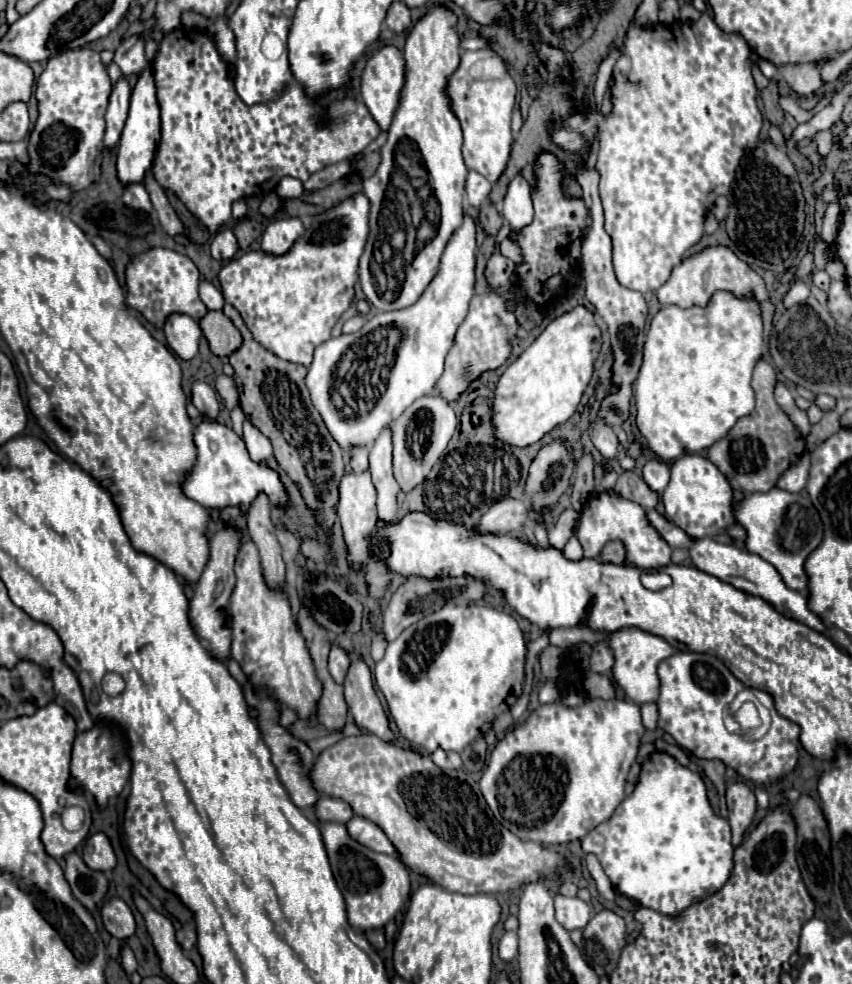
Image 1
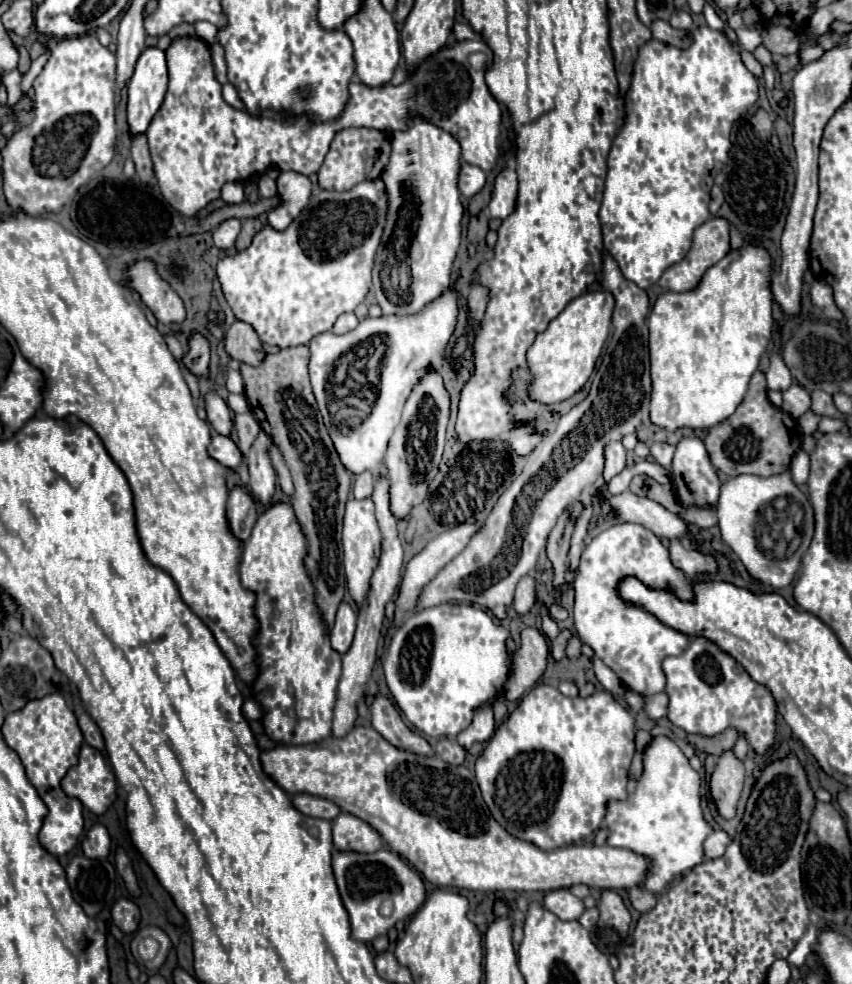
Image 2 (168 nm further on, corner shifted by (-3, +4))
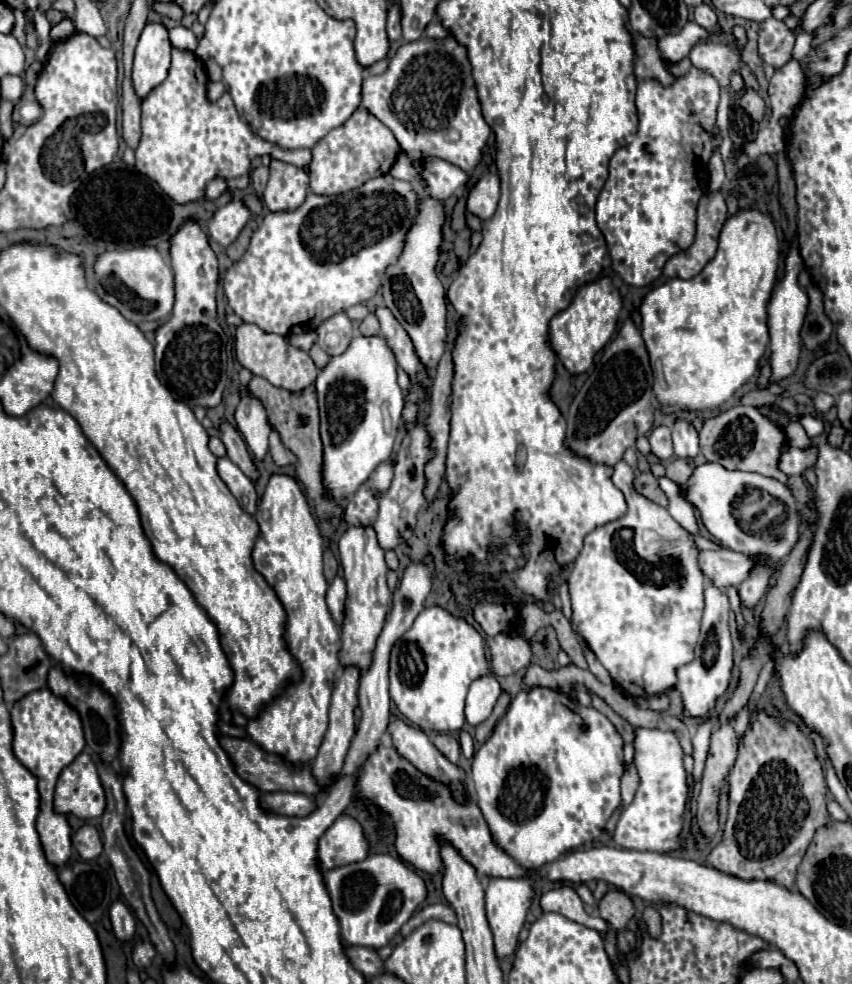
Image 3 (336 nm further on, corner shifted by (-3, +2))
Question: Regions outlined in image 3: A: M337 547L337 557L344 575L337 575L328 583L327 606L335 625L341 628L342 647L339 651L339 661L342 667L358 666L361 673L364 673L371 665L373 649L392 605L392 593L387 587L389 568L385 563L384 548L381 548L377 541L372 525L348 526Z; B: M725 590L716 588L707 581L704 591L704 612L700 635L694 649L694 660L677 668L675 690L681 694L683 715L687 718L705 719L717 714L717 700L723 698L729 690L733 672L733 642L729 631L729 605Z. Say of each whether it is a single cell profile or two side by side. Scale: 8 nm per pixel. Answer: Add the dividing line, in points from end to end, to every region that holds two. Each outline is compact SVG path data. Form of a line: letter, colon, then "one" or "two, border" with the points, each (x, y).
A: two, border (342, 576), (345, 582), (346, 594), (341, 627)
B: one

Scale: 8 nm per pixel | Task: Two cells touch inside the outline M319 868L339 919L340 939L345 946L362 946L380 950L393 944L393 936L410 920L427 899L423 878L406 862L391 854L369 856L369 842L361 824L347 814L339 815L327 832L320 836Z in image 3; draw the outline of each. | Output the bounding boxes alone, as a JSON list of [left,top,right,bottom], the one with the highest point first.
[[318,813,369,873],[323,853,427,950]]

